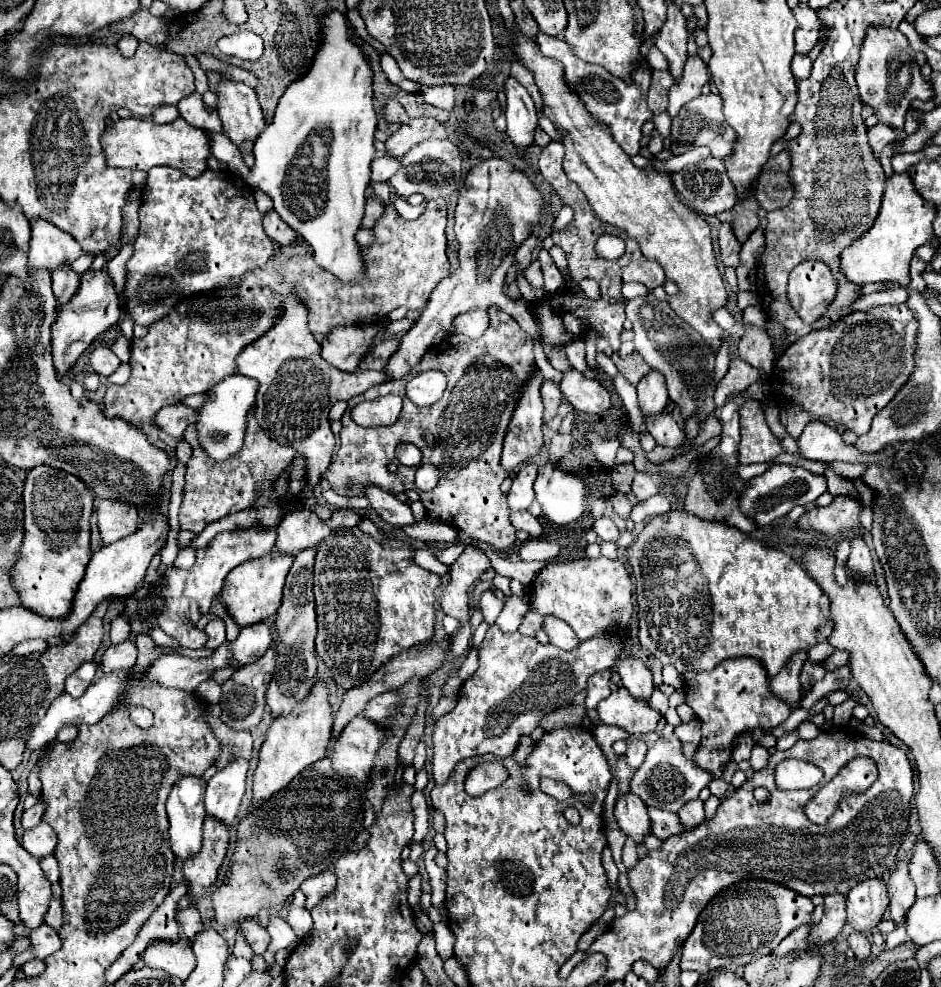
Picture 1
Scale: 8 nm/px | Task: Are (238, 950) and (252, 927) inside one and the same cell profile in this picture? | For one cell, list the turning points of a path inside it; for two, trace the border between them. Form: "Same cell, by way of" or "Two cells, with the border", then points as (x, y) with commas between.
Two cells, with the border (238, 934), (242, 935), (242, 938), (249, 944), (249, 947), (251, 947), (255, 955)

